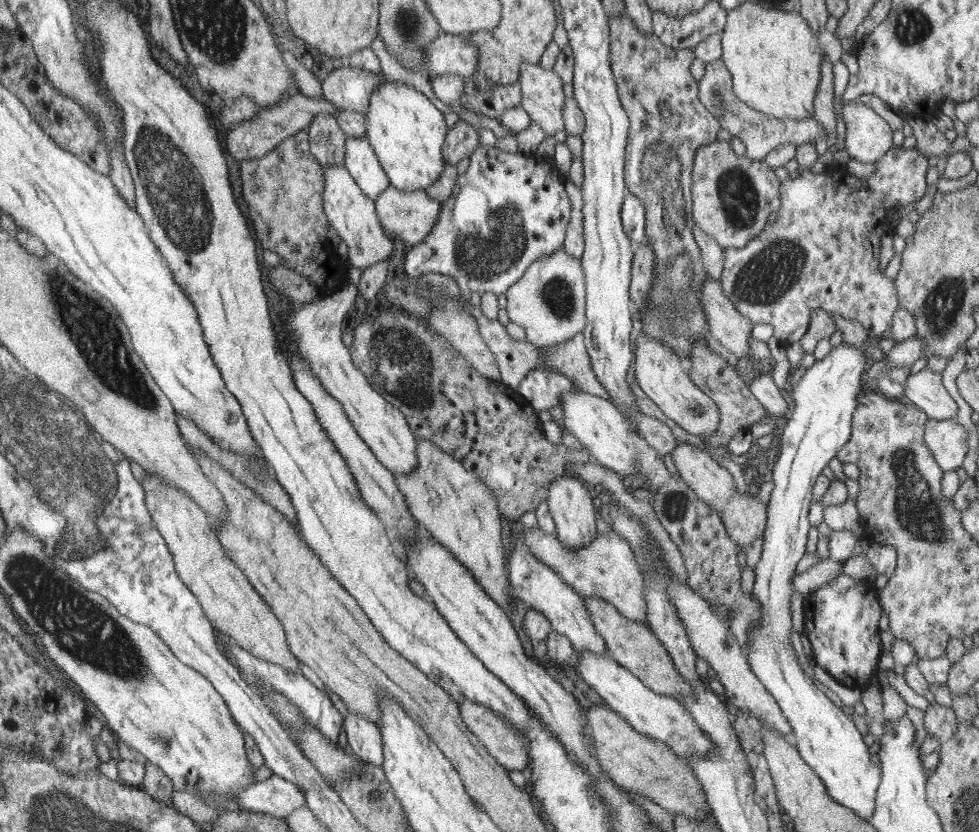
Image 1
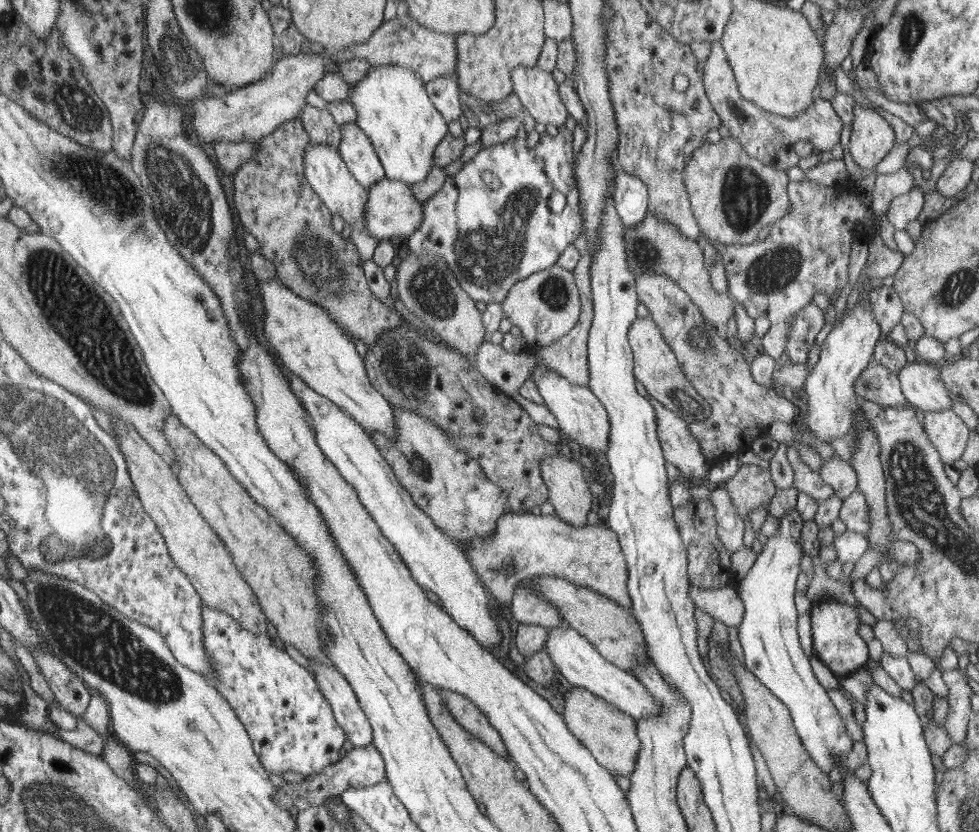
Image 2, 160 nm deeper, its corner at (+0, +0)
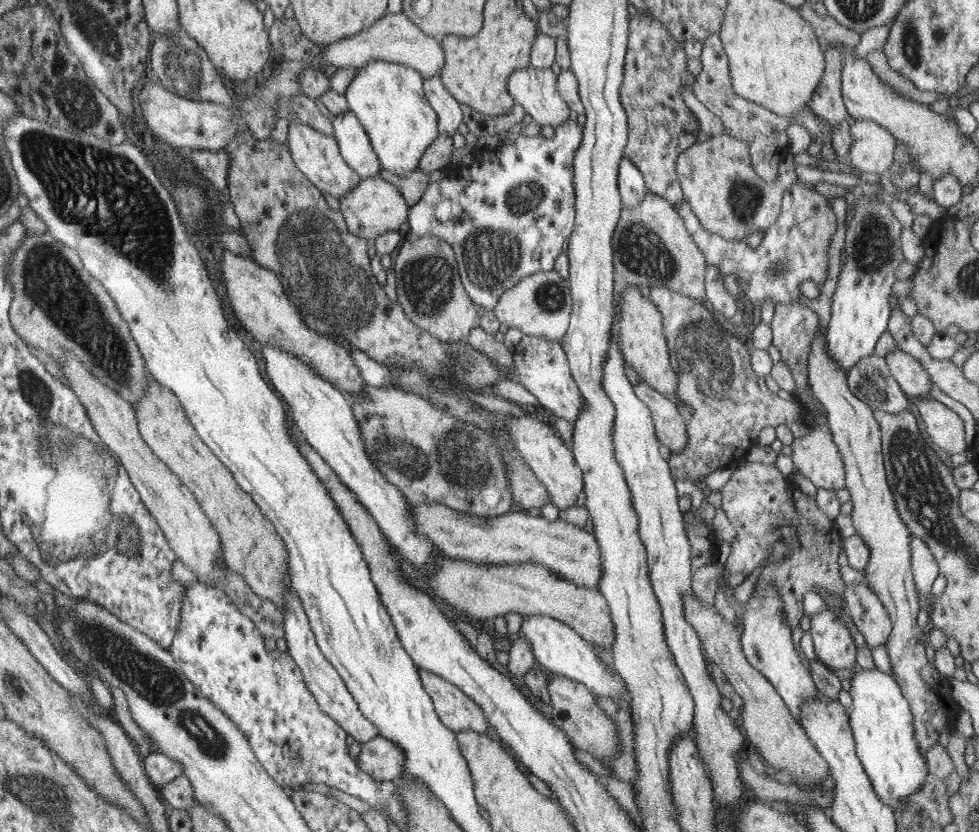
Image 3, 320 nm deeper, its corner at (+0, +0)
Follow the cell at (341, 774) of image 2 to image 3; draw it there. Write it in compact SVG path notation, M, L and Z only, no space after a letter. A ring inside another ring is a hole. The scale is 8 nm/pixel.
M375 737L361 743L356 766L372 779L393 781L402 772L404 756L402 750L383 737Z

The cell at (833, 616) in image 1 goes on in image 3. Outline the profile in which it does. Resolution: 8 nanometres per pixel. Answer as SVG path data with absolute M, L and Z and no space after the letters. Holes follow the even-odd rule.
M829 607L810 615L809 637L816 660L829 669L856 666L856 648L840 616Z

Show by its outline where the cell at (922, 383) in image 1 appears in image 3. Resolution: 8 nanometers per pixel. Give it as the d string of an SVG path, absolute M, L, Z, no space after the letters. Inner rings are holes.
M895 348L894 351L884 354L884 356L889 374L896 380L910 401L915 397L929 397L930 378L913 356L899 348Z

